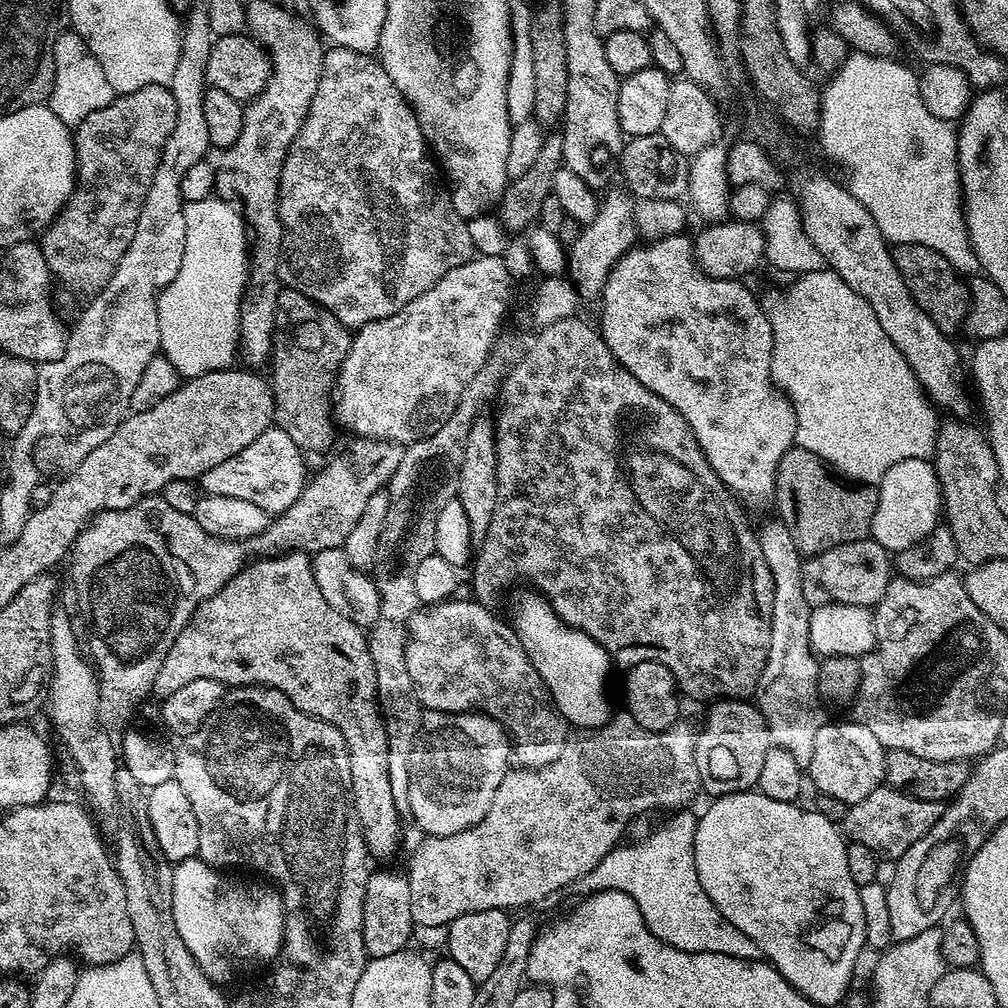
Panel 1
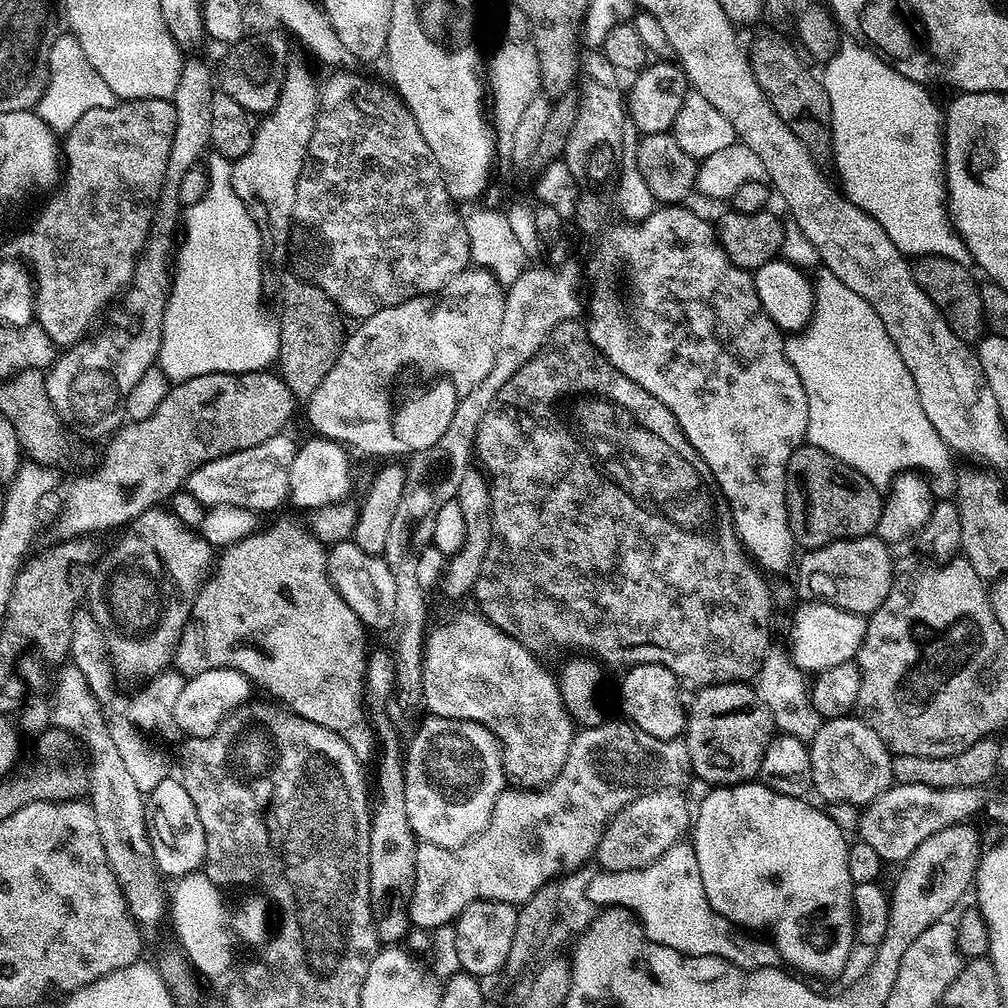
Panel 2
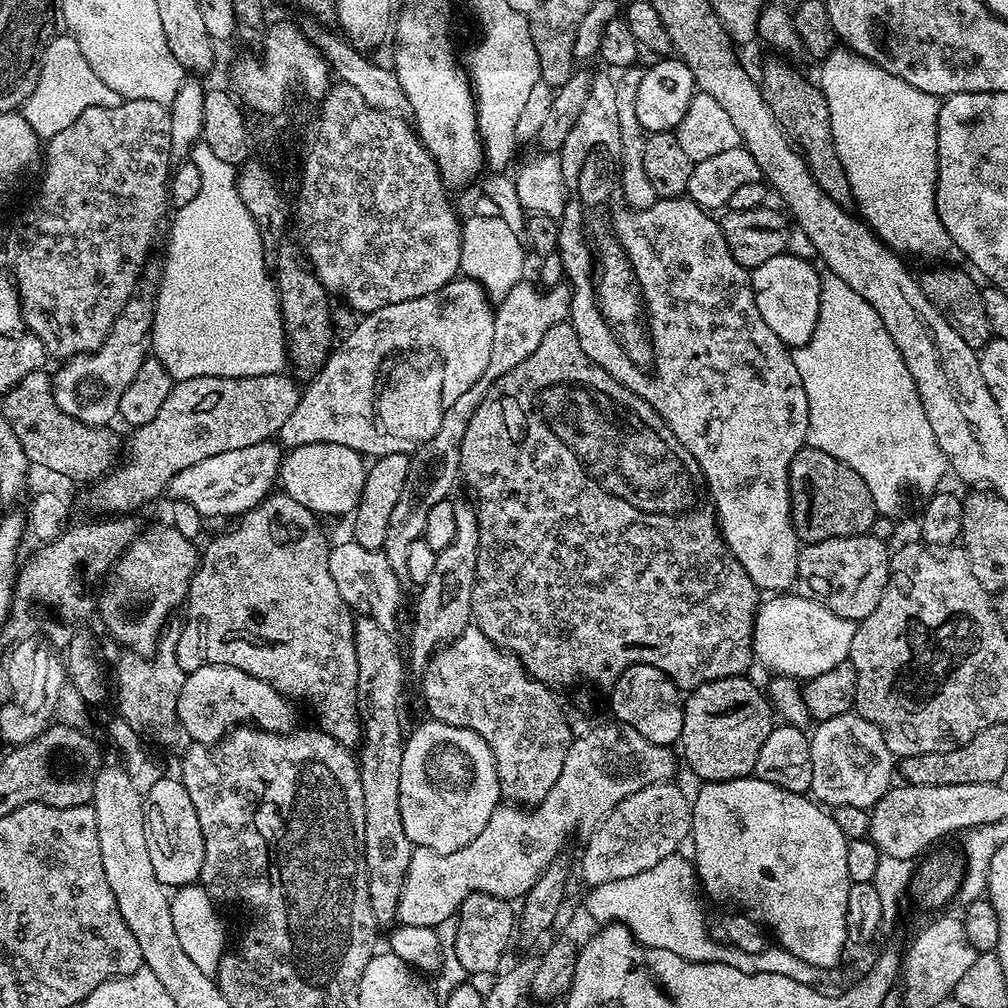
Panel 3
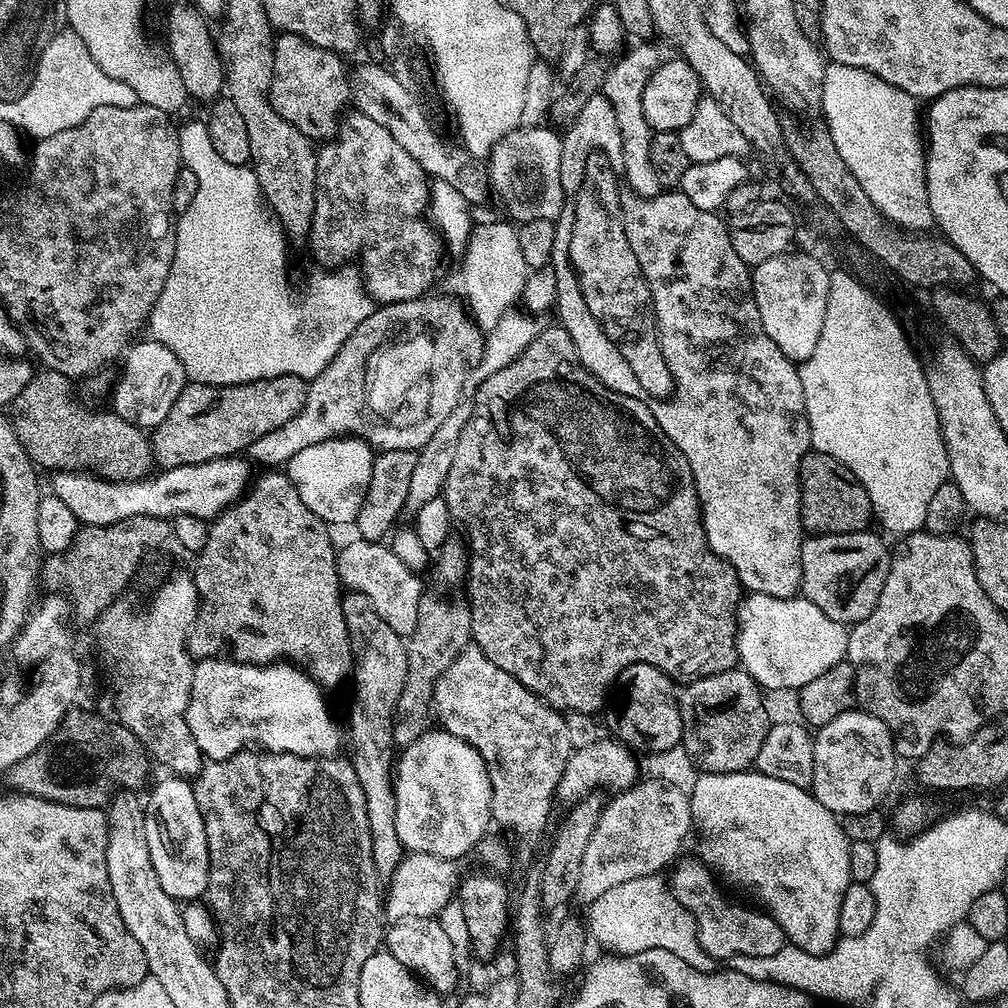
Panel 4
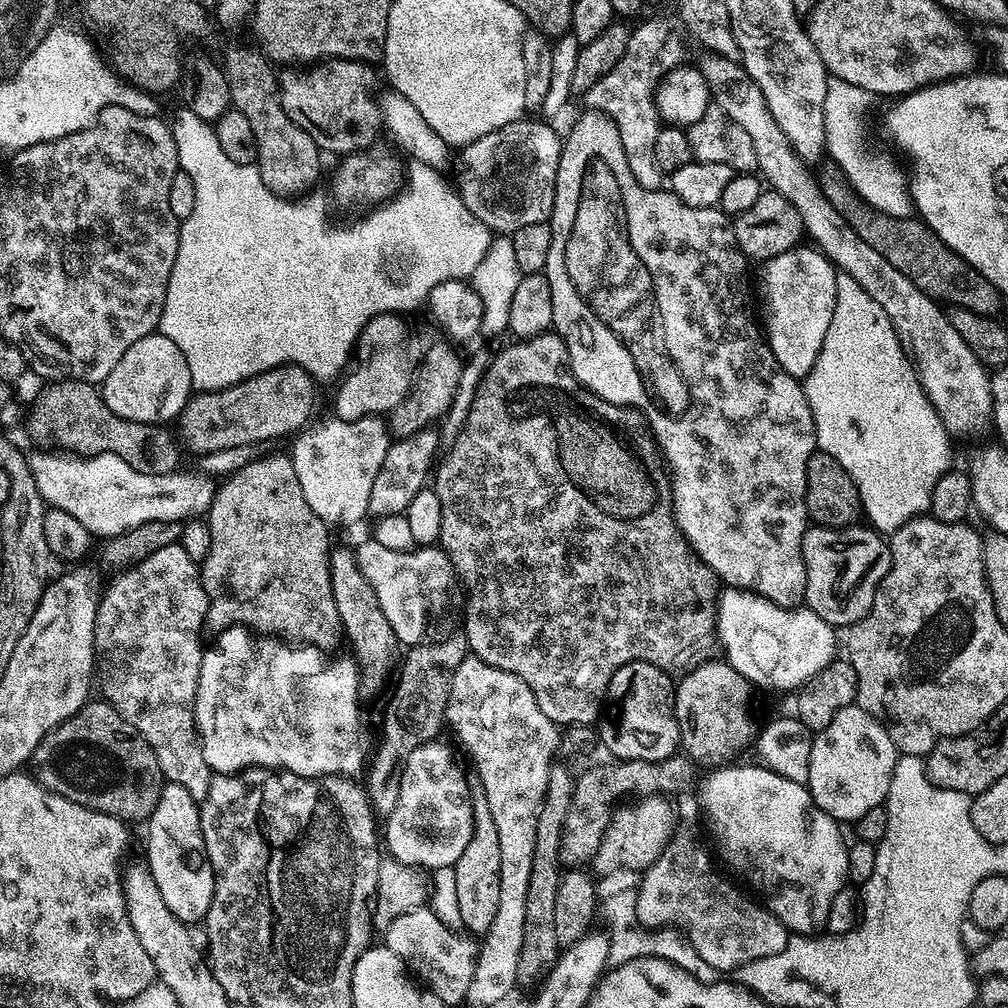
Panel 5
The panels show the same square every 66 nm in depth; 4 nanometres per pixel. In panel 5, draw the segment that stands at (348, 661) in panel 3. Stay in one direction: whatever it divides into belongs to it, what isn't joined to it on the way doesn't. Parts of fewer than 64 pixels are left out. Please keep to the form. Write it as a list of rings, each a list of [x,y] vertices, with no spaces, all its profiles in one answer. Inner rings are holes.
[[[263,456],[261,459],[244,466],[238,472],[229,475],[213,493],[213,500],[206,513],[206,519],[210,526],[210,552],[199,565],[200,581],[208,595],[208,614],[206,617],[209,625],[213,624],[213,629],[223,630],[233,626],[243,626],[256,634],[263,634],[265,637],[287,638],[292,642],[299,642],[304,646],[311,646],[321,650],[332,648],[336,643],[341,643],[342,629],[338,618],[338,606],[334,606],[334,590],[330,586],[330,543],[328,544],[329,525],[320,519],[308,506],[304,492],[300,488],[300,483],[294,472],[291,457],[284,456]]]

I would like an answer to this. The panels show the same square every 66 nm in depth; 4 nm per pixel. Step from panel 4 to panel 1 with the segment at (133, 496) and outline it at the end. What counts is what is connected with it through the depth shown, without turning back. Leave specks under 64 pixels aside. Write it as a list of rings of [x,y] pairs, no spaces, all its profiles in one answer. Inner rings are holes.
[[[270,427],[263,432],[246,450],[238,450],[234,458],[218,462],[214,470],[206,470],[202,477],[203,491],[210,495],[228,495],[230,498],[242,498],[254,502],[269,514],[285,512],[302,494],[306,483],[304,476],[305,453],[278,427]]]

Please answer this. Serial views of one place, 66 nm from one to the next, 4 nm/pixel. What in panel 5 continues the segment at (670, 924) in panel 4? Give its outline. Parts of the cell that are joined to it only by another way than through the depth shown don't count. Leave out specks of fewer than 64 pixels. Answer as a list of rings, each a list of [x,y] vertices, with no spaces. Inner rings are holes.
[[[616,892],[613,896],[603,897],[602,900],[602,920],[608,923],[606,939],[608,941],[608,963],[615,966],[625,964],[631,960],[637,960],[643,956],[657,956],[663,960],[668,960],[671,964],[676,964],[682,970],[694,974],[707,984],[717,983],[718,973],[711,968],[694,950],[694,946],[688,942],[688,937],[683,932],[672,926],[660,928],[649,928],[637,921],[636,918],[636,892]]]

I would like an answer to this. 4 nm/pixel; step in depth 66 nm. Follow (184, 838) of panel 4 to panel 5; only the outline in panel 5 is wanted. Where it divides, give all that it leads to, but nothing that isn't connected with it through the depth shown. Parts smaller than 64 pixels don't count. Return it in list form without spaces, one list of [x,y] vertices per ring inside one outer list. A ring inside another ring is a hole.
[[[165,783],[160,790],[160,797],[156,800],[152,813],[146,821],[148,827],[148,857],[146,863],[158,890],[162,890],[162,900],[166,906],[185,924],[192,926],[194,922],[203,921],[208,912],[208,907],[214,894],[214,882],[216,876],[206,867],[204,855],[204,839],[202,838],[202,826],[200,825],[200,806],[187,790],[182,786]]]

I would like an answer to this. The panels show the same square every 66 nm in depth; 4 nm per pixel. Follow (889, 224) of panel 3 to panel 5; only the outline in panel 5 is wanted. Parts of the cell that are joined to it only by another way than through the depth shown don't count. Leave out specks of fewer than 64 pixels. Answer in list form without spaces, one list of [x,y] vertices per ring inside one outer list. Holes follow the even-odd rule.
[[[829,79],[828,89],[826,90],[825,100],[825,142],[827,155],[835,162],[837,166],[848,176],[856,188],[856,193],[860,199],[865,200],[872,208],[877,208],[879,212],[885,212],[891,216],[912,216],[914,205],[910,195],[910,180],[898,165],[892,161],[892,156],[888,152],[875,152],[868,145],[868,132],[864,129],[864,119],[868,116],[868,107],[874,103],[872,93],[862,90],[845,80]]]

